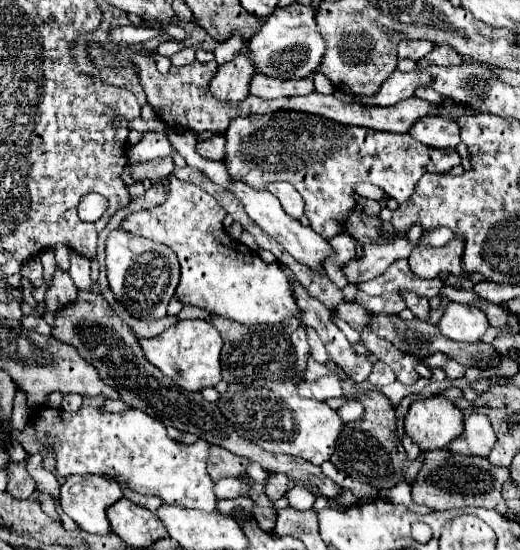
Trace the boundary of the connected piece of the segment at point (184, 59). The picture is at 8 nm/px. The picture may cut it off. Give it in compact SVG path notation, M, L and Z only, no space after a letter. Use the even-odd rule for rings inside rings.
M183 49L175 55L171 55L173 65L187 65L187 63L193 63L193 61L195 61L195 51L193 49Z

